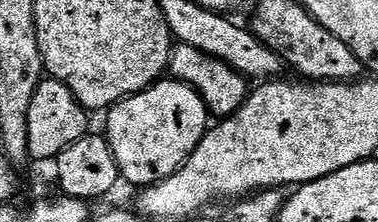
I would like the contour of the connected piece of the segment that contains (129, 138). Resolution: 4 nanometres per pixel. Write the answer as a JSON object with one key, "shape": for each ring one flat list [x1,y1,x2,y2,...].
{"shape":[[160,80,154,86,142,90,140,94,124,98,111,107,106,118,105,137,117,160,119,177,124,183,128,182,129,185,135,186,134,188,153,186,157,182,165,181,170,174,176,174,209,129,207,106,201,100,201,96,187,83,178,80]]}

